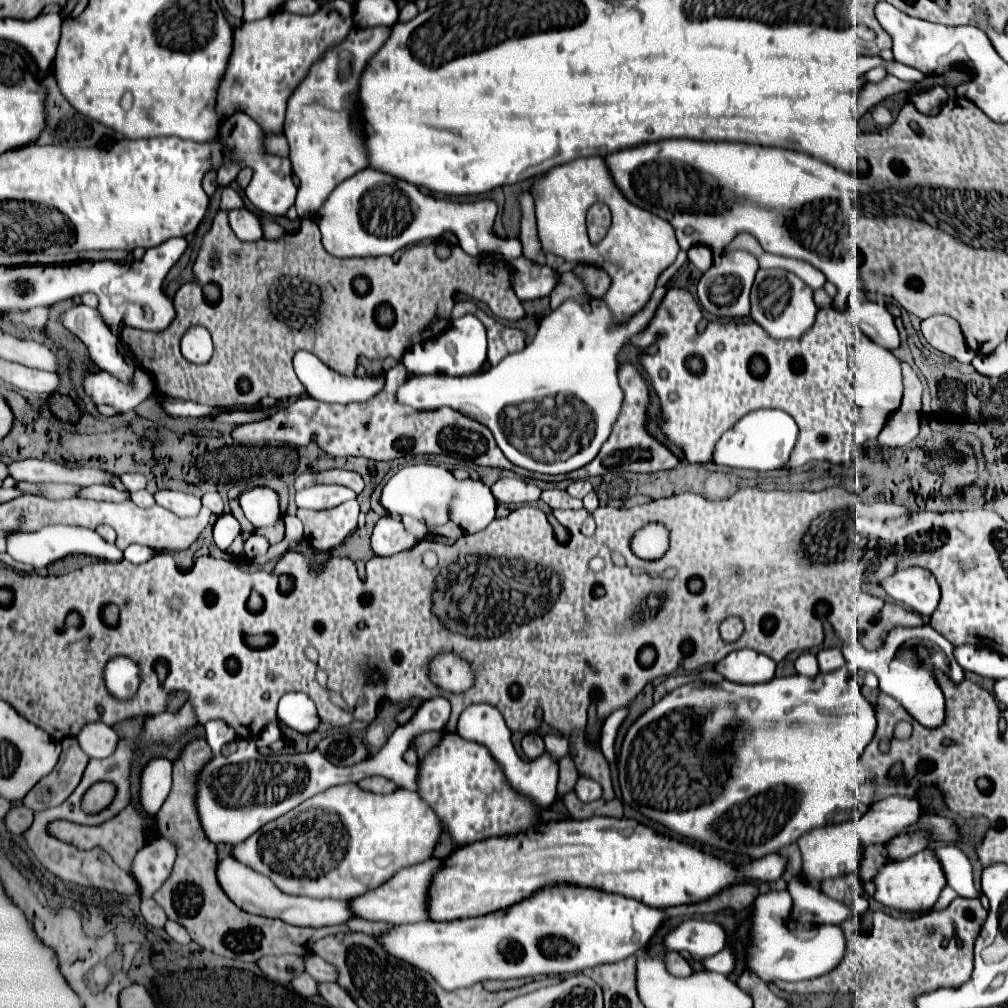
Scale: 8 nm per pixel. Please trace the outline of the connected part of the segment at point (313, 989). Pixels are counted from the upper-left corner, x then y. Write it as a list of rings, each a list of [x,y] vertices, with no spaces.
[[[309,974],[297,976],[291,984],[293,984],[295,992],[301,994],[301,996],[315,996],[315,994],[317,994],[317,982],[315,982]]]

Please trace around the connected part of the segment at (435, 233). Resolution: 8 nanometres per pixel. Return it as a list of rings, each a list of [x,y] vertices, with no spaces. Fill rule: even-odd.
[[[365,168],[341,182],[319,210],[323,246],[337,258],[391,256],[409,244],[427,238],[437,240],[443,232],[453,232],[459,246],[469,256],[499,254],[505,256],[505,260],[519,258],[521,242],[518,238],[501,240],[493,234],[495,216],[495,200],[482,198],[474,202],[455,202],[447,197],[429,196],[415,184],[397,180],[387,172],[377,172],[375,168]]]

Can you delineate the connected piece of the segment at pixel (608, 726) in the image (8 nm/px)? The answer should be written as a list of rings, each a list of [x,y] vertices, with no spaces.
[[[621,708],[621,710],[615,710],[603,724],[603,730],[601,730],[601,750],[603,750],[603,756],[607,758],[607,762],[613,762],[615,760],[615,738],[617,738],[617,732],[619,732],[619,726],[623,724],[623,720],[627,718],[629,710],[627,708]]]

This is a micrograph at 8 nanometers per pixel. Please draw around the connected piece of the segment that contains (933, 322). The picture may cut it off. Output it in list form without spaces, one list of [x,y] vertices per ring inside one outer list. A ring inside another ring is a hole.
[[[931,316],[921,322],[923,338],[939,352],[959,360],[959,362],[971,362],[975,358],[975,352],[971,352],[965,344],[965,338],[961,334],[961,328],[957,320],[949,316]]]

